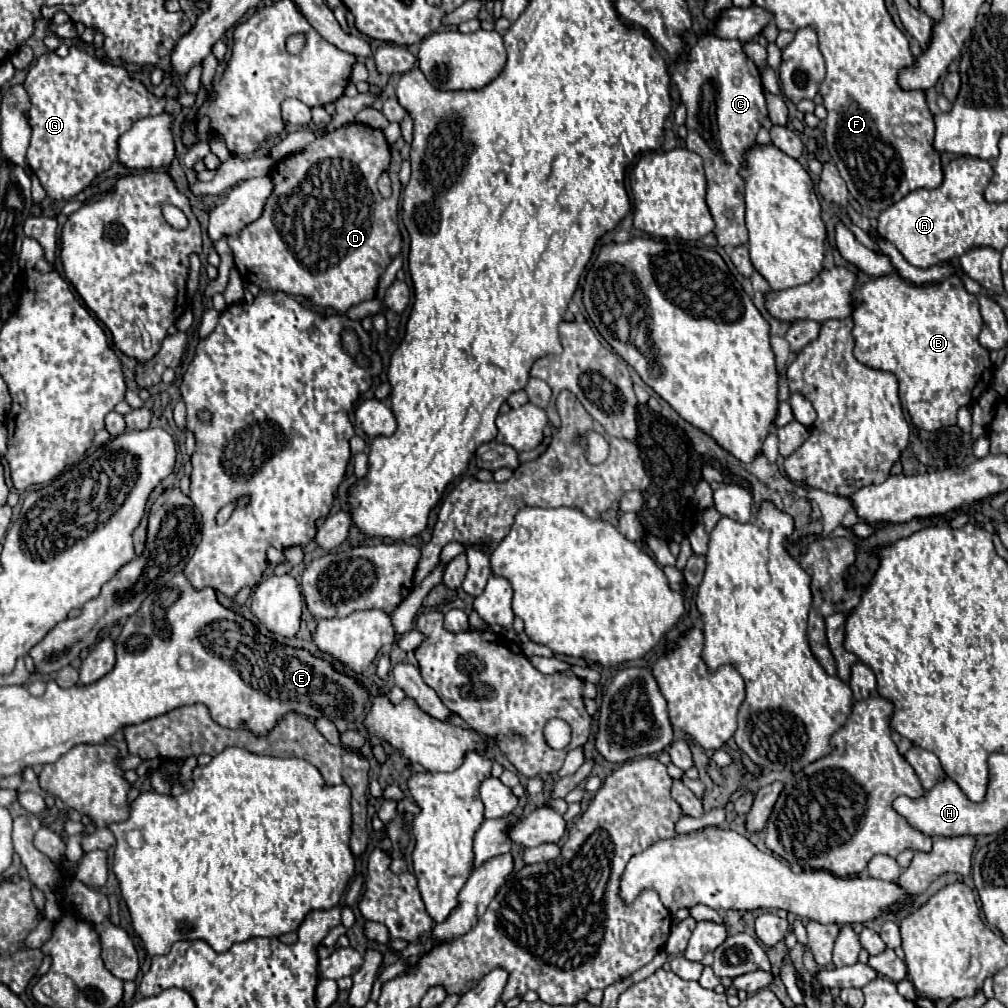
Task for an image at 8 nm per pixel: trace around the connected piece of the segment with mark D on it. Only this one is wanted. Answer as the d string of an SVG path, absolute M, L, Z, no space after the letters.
M345 124L323 138L317 138L299 152L279 160L271 168L273 192L267 198L263 214L247 224L239 236L229 236L229 248L241 278L259 286L263 292L285 292L291 296L305 296L317 306L331 306L337 312L371 300L377 292L379 276L401 250L401 236L397 228L397 208L401 182L395 172L389 172L393 194L383 198L377 190L377 180L389 170L391 152L381 130L367 124Z

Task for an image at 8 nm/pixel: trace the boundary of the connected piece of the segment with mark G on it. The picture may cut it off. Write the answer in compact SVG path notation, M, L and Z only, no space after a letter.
M71 46L69 48L69 54L65 58L59 58L55 52L49 52L49 54L43 54L39 56L39 80L35 80L35 96L29 96L29 110L27 110L27 120L29 120L29 126L31 126L31 144L27 148L27 164L29 168L35 172L35 176L41 180L41 186L45 188L47 196L53 198L53 200L71 200L73 196L77 196L81 190L85 190L93 178L101 172L107 172L111 168L111 164L117 160L117 152L119 152L119 138L121 134L125 134L135 120L141 120L145 116L153 116L153 114L161 114L165 110L165 104L167 104L167 96L155 96L153 92L147 90L147 86L141 82L141 80L135 80L131 78L131 74L121 66L121 64L111 64L109 60L105 58L97 58L93 54L87 54L85 50L81 50L79 46Z

